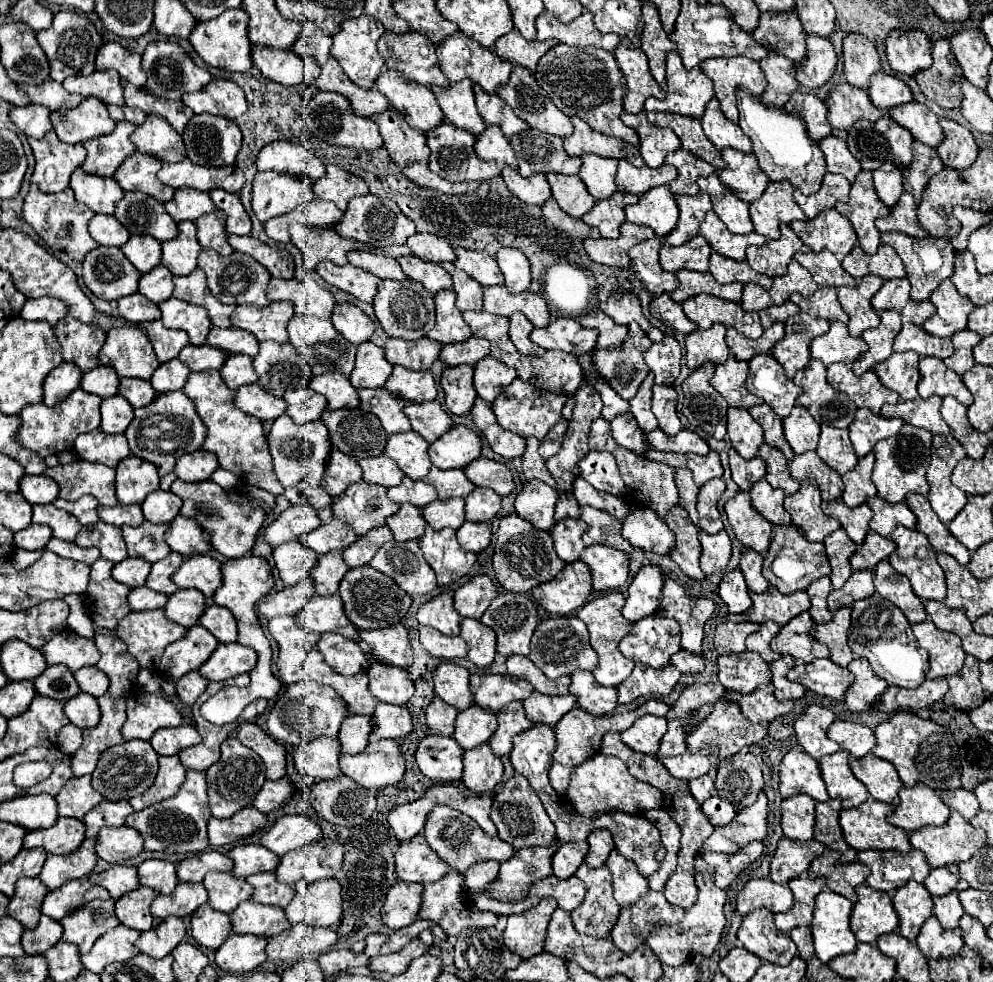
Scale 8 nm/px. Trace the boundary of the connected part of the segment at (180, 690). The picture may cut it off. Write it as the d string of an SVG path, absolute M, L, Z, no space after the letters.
M192 671L176 681L176 693L186 705L194 705L206 687L208 687L208 681L198 671Z

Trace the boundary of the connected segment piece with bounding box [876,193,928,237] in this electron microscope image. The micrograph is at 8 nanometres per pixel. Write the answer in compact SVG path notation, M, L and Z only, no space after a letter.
M902 193L900 201L890 209L890 215L884 219L876 219L876 229L880 233L886 231L902 231L912 237L926 237L928 231L924 231L918 223L916 214L917 204L912 195Z

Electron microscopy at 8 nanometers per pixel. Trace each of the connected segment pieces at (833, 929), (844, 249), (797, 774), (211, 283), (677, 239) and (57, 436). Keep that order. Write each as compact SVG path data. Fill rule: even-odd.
M824 889L814 903L812 937L816 945L816 957L824 963L830 959L852 953L856 949L856 937L850 931L850 911L852 903L828 889Z
M836 209L822 211L820 215L808 221L794 221L792 229L814 253L828 249L840 261L852 251L858 241L852 223Z
M788 751L780 763L780 793L782 797L806 793L814 801L826 801L828 793L820 777L818 761L810 759L806 751Z
M202 249L198 255L198 267L204 269L206 277L208 277L208 287L212 291L212 295L220 301L220 303L254 303L254 305L268 305L270 301L266 299L266 285L270 281L268 269L262 267L256 259L252 259L246 253L232 253L228 257L218 255L212 249Z
M698 193L694 197L676 195L676 203L680 209L680 219L676 229L662 239L664 245L684 245L688 239L698 235L698 229L706 211L712 209L712 203L706 193Z
M80 387L68 397L64 399L60 405L48 407L44 403L32 403L28 407L22 409L20 417L22 417L22 427L16 435L18 443L22 443L24 447L28 447L30 451L38 453L40 457L48 457L48 455L58 455L66 449L72 449L74 439L82 433L88 433L96 427L100 427L100 397L82 391Z

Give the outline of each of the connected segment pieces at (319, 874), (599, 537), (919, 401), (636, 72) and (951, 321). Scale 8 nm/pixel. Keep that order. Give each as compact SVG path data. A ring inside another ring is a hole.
M322 837L316 843L308 843L280 857L276 875L282 883L288 885L298 883L300 879L306 879L306 883L330 879L340 869L342 857L344 857L342 843Z
M582 507L582 519L588 523L588 531L582 535L586 545L608 545L614 549L620 549L624 553L632 551L632 545L628 541L624 541L624 537L620 535L622 523L618 519L614 519L612 515L592 509L592 507Z
M932 395L928 399L916 397L912 401L898 401L896 405L884 405L880 415L888 419L900 417L904 423L928 429L932 435L948 435L950 427L940 417L940 405L942 399L938 395Z
M622 39L620 45L614 49L614 55L628 85L628 91L624 95L624 111L640 113L648 97L664 99L664 91L656 83L656 79L652 79L652 73L648 69L648 61L642 49L634 47L630 39Z
M950 279L938 285L938 289L930 295L930 301L936 307L936 315L930 317L922 327L936 337L952 337L956 331L966 329L968 315L976 307L968 297L956 291Z

